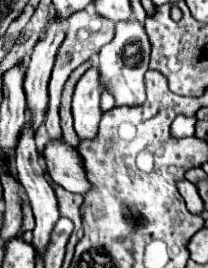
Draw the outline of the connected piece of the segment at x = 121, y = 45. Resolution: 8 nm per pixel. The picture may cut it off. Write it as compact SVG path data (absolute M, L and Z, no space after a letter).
M130 20L130 24L116 24L116 36L98 54L98 74L100 84L110 90L116 104L114 106L140 106L146 100L144 74L150 62L150 42L142 24Z

